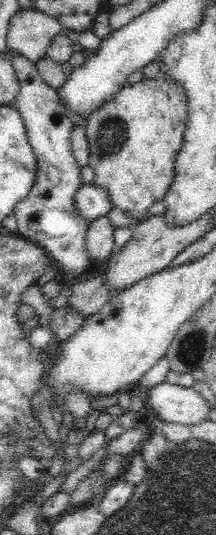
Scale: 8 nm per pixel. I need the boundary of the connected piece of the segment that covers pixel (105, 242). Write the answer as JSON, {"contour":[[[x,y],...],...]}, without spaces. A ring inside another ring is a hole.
{"contour":[[[107,215],[90,221],[86,236],[86,251],[100,263],[112,254],[115,230]]]}

